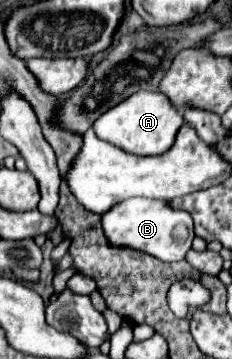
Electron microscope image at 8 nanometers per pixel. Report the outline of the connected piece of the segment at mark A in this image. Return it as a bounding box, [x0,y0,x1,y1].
[93,91,183,155]

